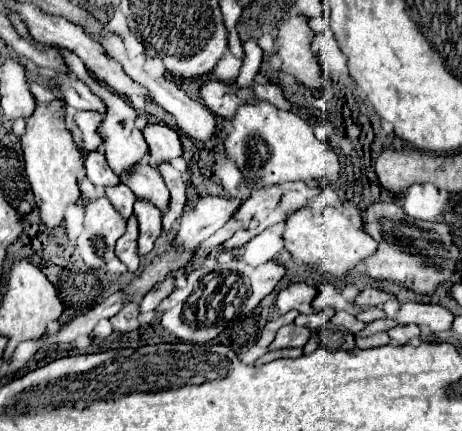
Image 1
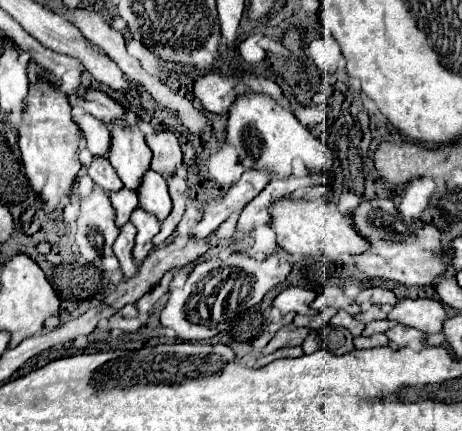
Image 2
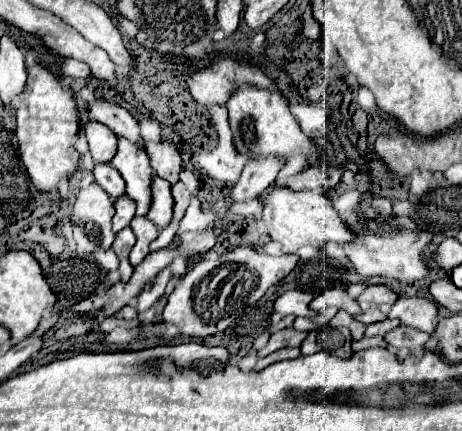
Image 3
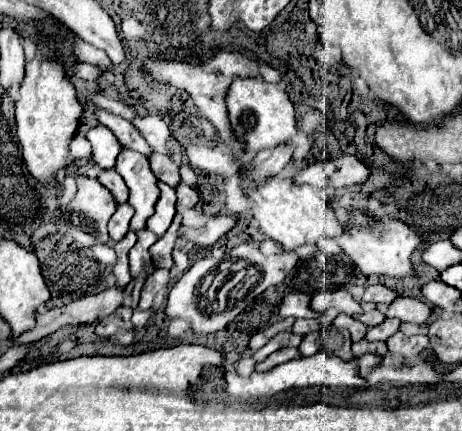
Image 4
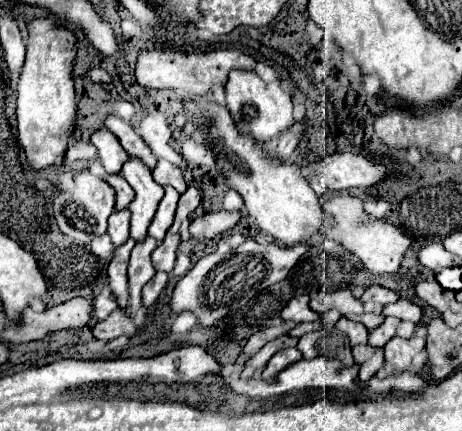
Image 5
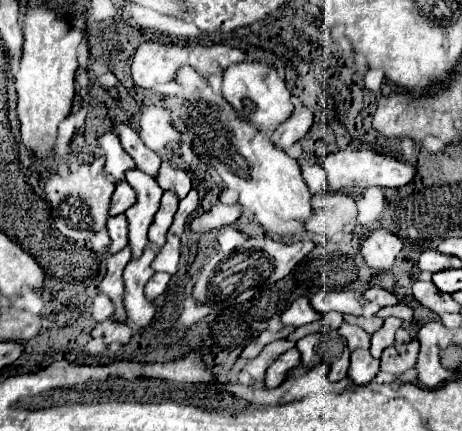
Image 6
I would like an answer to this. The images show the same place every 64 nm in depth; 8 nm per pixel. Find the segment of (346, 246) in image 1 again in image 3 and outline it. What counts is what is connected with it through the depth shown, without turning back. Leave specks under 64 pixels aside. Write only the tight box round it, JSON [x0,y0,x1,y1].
[258,186,354,254]

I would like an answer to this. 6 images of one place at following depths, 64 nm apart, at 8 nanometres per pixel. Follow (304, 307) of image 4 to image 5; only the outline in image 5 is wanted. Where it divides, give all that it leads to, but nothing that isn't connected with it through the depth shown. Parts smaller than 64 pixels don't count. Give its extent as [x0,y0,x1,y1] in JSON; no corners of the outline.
[282,296,320,324]

